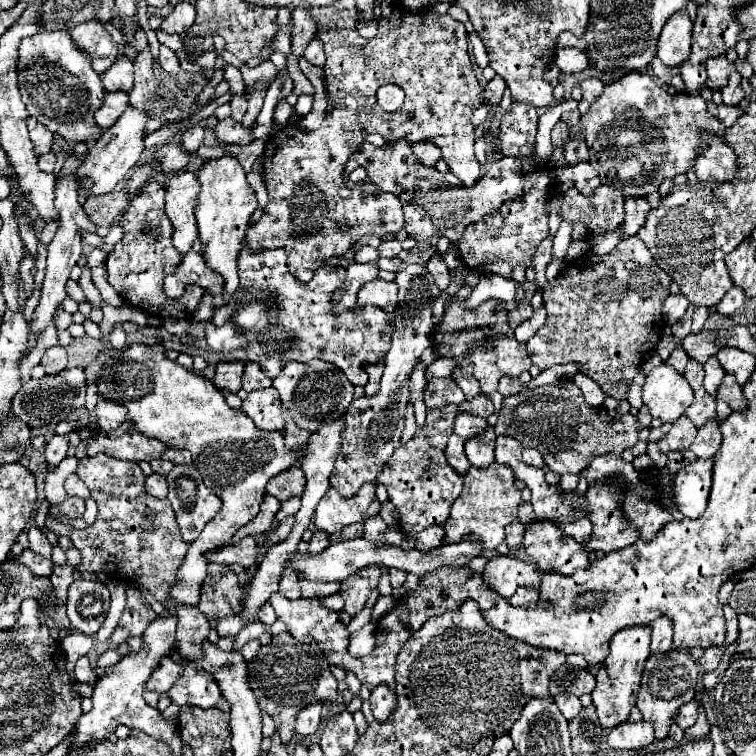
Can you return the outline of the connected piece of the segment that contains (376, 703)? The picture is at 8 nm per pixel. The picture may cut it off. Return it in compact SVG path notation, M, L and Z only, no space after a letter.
M380 685L380 687L376 687L376 689L372 691L372 695L370 695L368 701L372 703L372 711L374 711L374 717L376 717L378 721L388 719L390 711L394 709L394 699L396 699L396 693L394 693L390 687Z

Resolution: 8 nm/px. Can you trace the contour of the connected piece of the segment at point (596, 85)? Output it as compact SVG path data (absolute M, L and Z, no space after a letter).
M586 79L584 83L584 99L580 101L580 115L588 113L588 107L602 95L604 83L600 79Z

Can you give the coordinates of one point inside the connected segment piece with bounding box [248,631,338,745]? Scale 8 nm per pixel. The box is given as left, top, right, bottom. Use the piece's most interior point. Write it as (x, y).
(285, 676)

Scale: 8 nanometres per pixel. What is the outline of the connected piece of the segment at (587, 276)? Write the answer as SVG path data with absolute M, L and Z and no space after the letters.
M638 235L620 241L612 253L596 255L588 251L586 255L568 261L558 277L548 281L542 291L548 319L546 325L542 325L540 331L526 343L532 363L544 371L556 363L576 361L580 371L590 375L602 387L602 391L606 391L606 395L614 399L626 399L628 385L638 375L642 359L652 353L660 341L660 331L664 327L662 305L670 295L670 283L670 275L660 271L648 247L640 243Z

